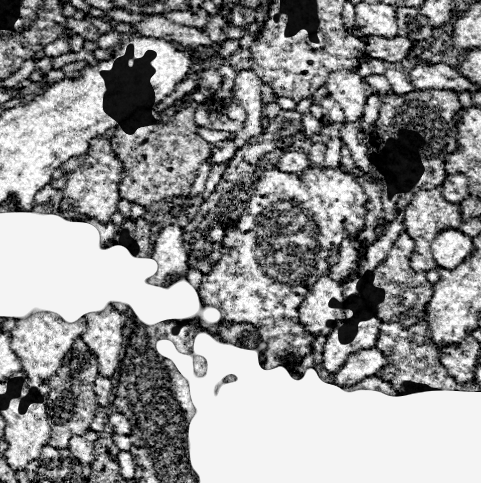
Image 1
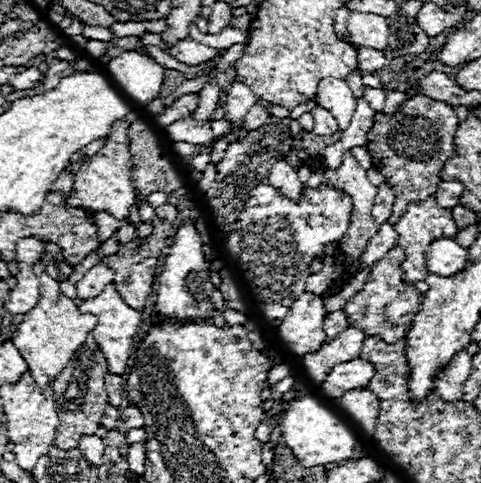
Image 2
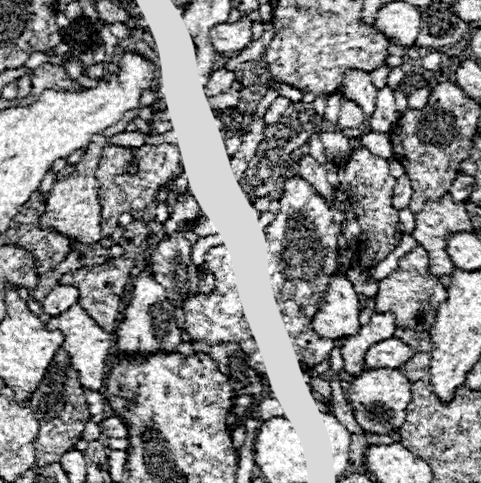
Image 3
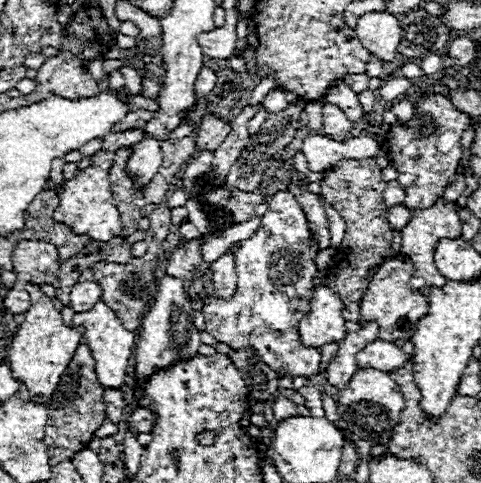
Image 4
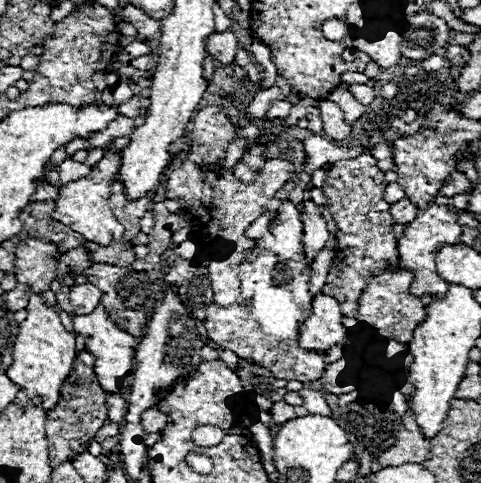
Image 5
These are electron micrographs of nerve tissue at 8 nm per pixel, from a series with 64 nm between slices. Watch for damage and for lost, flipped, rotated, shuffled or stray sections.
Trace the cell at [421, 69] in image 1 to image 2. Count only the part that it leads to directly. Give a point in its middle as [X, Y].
[438, 86]

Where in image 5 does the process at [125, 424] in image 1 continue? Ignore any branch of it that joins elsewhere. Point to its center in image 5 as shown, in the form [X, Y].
[154, 422]

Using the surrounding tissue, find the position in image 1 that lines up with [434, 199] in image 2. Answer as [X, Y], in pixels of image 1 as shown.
[440, 194]

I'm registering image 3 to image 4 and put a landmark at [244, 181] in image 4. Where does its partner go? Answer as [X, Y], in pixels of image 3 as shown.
[264, 175]

